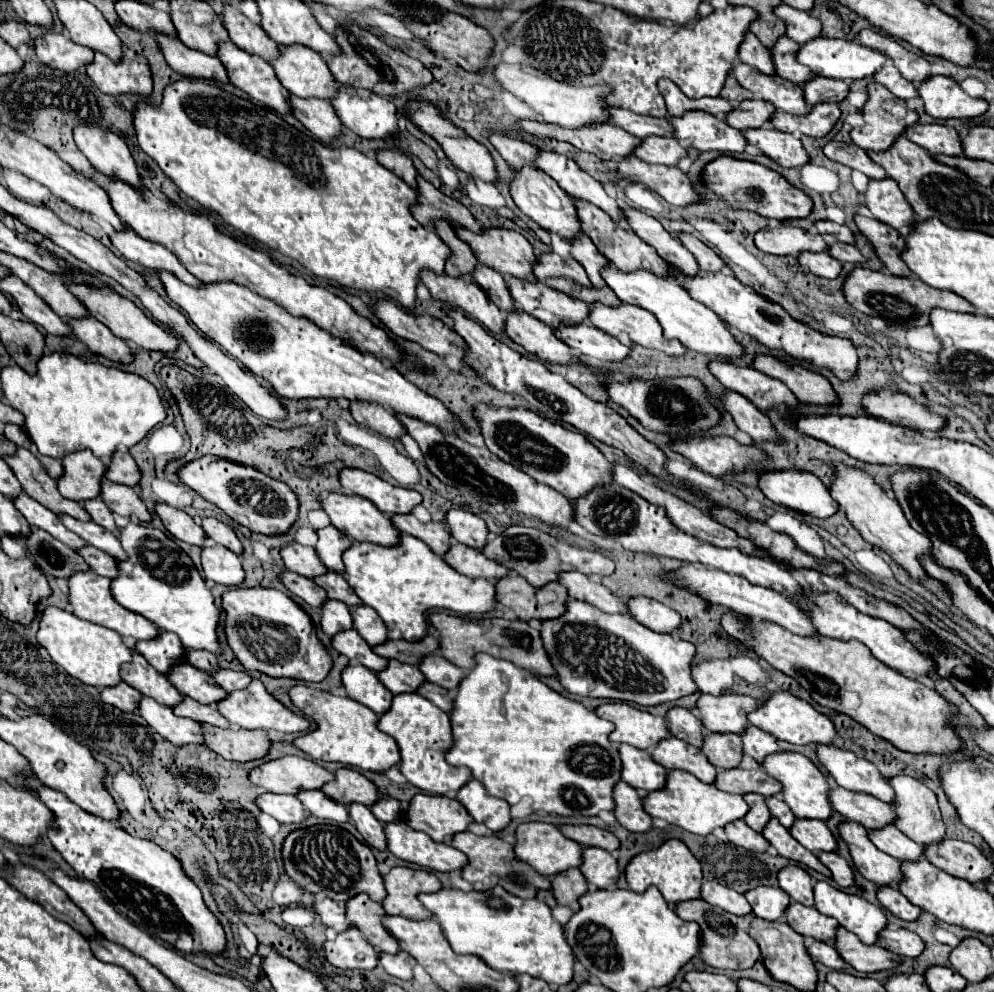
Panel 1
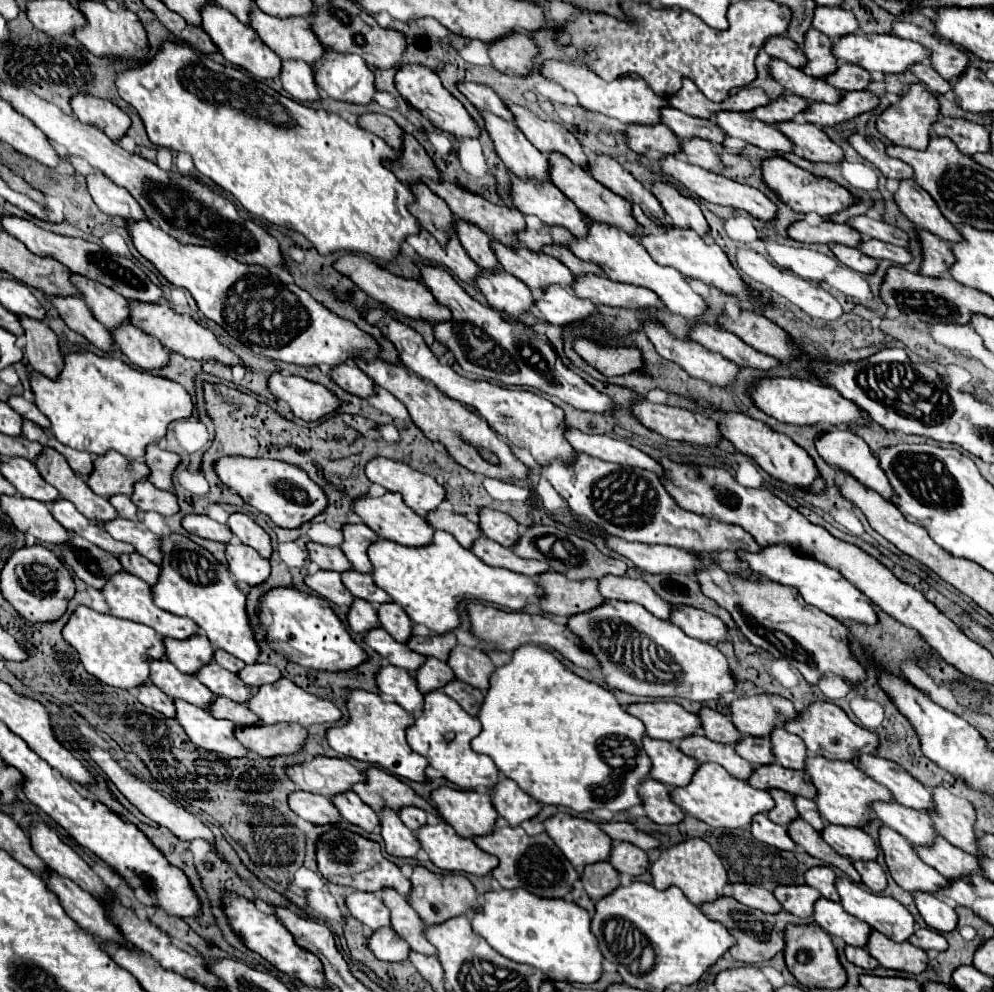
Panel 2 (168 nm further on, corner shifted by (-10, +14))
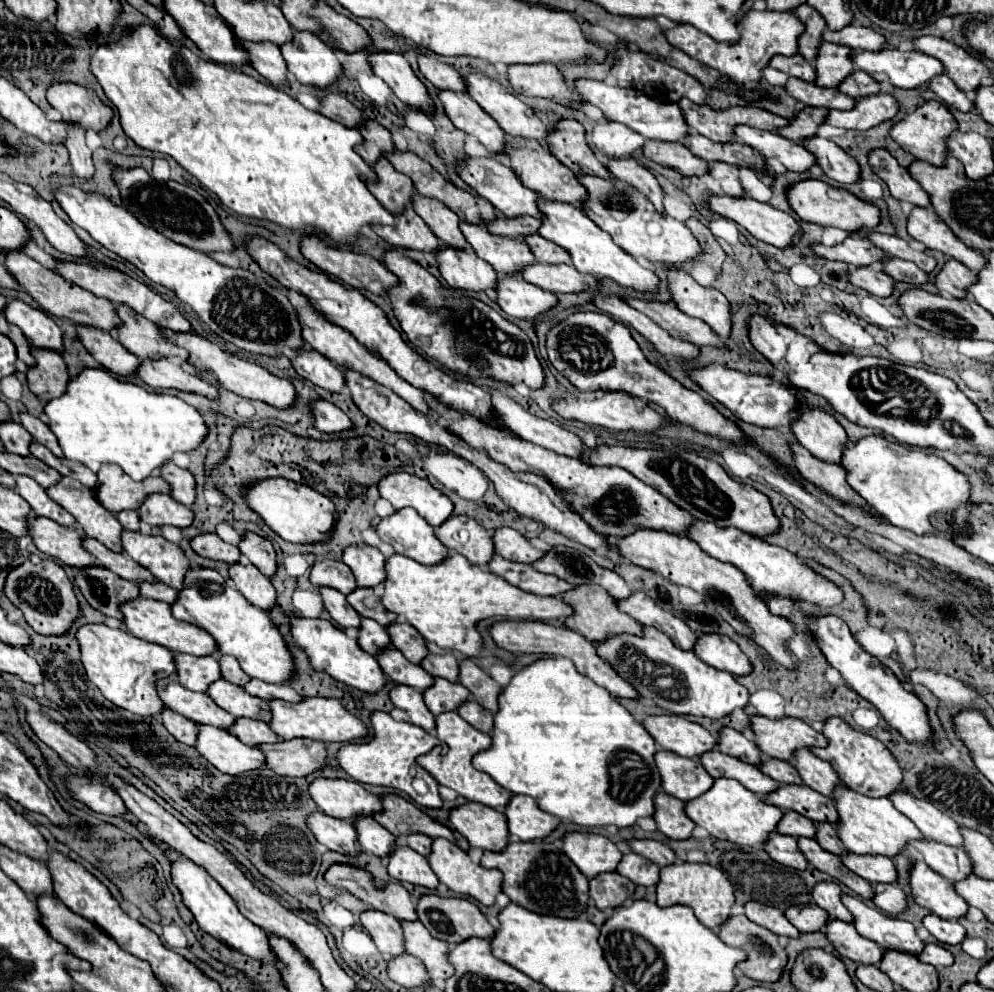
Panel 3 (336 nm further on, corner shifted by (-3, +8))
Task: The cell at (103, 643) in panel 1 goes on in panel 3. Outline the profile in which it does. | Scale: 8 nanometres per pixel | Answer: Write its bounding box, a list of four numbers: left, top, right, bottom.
[78,624,176,718]

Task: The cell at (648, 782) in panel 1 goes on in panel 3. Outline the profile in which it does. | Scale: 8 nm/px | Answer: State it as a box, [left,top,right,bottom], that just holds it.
[656,750,714,800]

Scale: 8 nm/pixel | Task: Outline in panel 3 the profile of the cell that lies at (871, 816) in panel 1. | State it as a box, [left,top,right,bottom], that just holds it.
[912,840,974,882]

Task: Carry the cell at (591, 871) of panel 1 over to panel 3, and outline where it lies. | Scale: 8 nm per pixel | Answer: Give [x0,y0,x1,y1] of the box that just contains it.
[618,854,660,886]

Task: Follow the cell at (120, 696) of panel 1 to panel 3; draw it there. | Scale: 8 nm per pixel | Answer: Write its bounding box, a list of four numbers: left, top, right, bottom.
[158,708,198,746]

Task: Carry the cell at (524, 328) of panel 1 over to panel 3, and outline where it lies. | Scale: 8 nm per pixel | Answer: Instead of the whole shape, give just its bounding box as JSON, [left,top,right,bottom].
[436,246,496,292]

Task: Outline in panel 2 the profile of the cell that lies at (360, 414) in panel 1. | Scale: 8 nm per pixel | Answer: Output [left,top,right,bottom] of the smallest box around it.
[333,362,377,398]

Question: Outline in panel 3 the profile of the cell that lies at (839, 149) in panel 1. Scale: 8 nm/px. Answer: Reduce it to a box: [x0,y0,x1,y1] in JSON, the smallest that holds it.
[870,150,930,208]

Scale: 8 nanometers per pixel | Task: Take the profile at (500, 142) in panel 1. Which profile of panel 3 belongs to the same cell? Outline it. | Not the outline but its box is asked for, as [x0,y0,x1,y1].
[418,56,466,92]

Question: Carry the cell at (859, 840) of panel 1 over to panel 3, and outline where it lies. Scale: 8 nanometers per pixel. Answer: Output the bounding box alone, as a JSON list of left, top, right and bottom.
[910,862,968,920]

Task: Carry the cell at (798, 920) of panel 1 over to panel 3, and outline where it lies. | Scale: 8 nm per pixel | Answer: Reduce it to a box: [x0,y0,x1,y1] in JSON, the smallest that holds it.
[826,920,884,964]

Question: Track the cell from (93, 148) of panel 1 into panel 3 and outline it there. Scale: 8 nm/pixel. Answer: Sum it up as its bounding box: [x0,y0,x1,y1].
[46,82,112,130]

